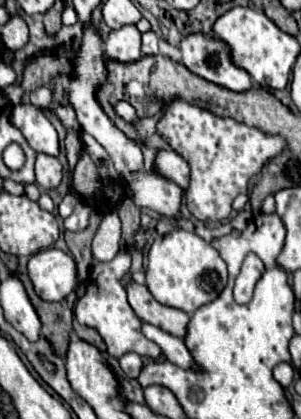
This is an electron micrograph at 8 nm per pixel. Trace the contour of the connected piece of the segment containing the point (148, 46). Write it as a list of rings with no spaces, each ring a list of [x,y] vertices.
[[[154,32],[142,34],[142,56],[158,54],[158,36]]]

